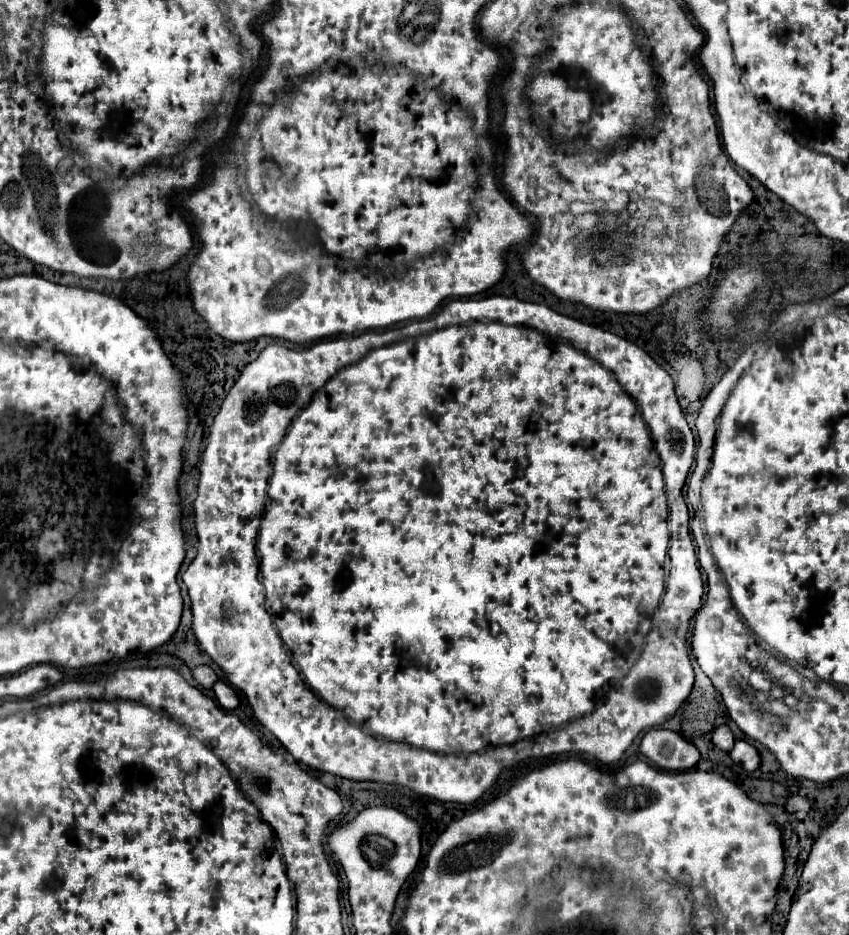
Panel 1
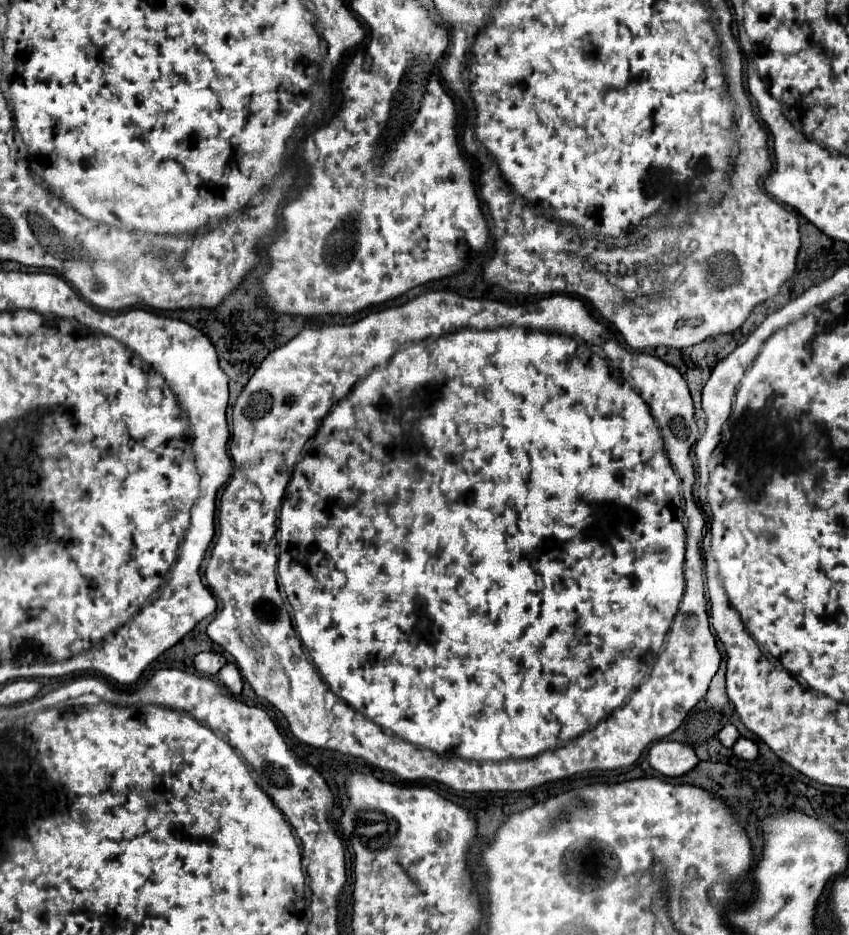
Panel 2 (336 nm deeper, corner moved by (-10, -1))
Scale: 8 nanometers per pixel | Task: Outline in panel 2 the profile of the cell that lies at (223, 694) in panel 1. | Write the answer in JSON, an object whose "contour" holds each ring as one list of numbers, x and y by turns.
{"contour":[[226,664,218,672,218,678,234,696,238,696,242,692,242,676,240,676,240,672,238,672,238,668,234,664]]}

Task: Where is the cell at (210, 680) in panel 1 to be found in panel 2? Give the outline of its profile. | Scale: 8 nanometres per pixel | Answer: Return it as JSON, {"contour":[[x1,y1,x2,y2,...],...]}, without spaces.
{"contour":[[202,652,194,658,196,670,206,676,216,676,224,664,226,664,226,658,220,654,214,654,214,652]]}

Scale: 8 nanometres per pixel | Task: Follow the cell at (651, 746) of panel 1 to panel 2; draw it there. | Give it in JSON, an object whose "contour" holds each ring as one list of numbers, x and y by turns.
{"contour":[[660,740,656,742,648,752,648,762,654,770,658,770,662,776,674,778,690,772,700,762,694,748,682,742,670,742]]}

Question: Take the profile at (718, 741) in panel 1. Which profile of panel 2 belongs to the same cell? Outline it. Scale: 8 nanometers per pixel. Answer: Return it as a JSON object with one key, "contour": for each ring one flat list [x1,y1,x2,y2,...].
{"contour":[[726,724,726,726,718,732,718,740,720,740,726,748,732,748,738,738,740,738,740,734,738,734,736,726,732,726,732,724]]}

